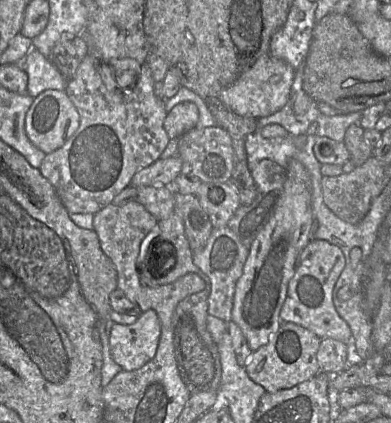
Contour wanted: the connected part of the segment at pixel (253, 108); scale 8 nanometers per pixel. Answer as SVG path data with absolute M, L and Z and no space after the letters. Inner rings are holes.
M270 53L259 57L232 84L221 92L221 101L234 113L255 119L267 117L279 111L288 101L295 70L284 60Z

